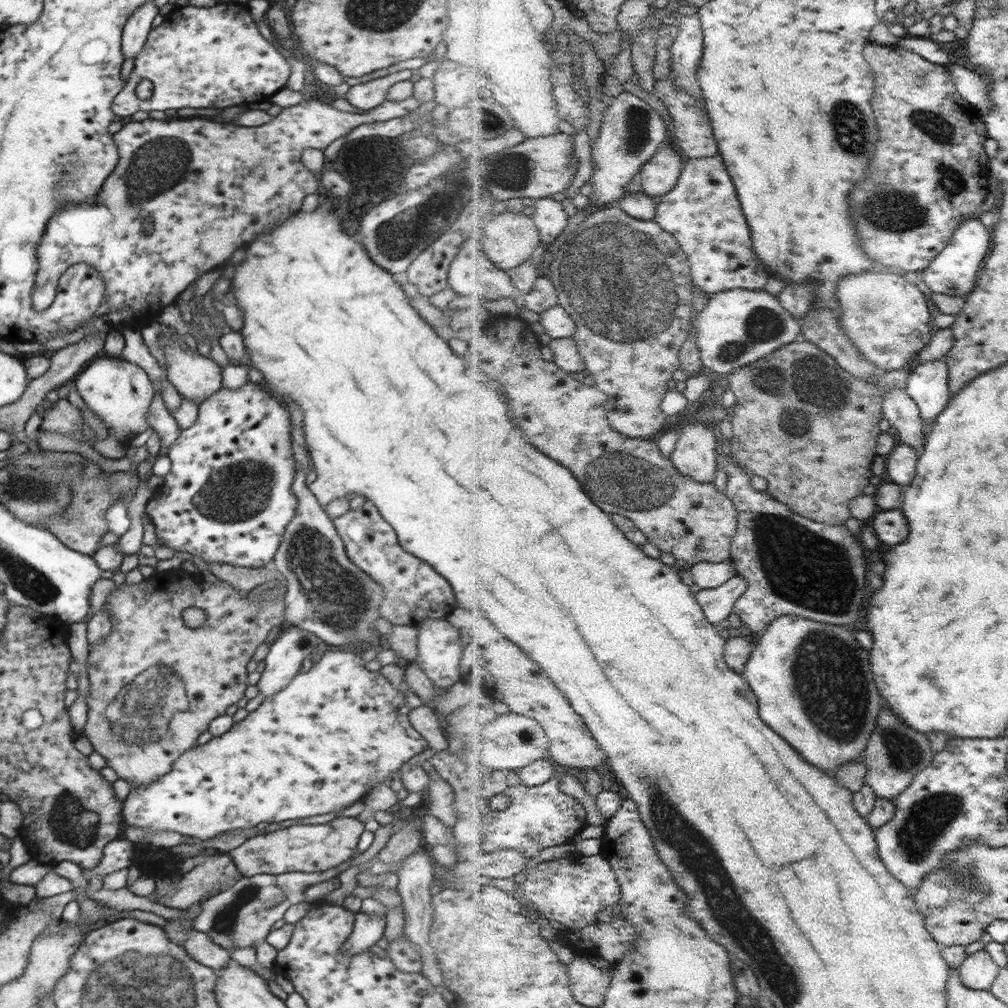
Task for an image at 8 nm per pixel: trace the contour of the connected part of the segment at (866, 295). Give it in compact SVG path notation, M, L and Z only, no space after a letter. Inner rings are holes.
M879 269L866 274L850 274L839 287L844 328L862 353L884 373L911 370L918 353L930 342L930 312L924 294L895 269Z

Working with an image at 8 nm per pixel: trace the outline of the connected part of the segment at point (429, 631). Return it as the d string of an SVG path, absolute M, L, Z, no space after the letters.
M444 619L422 620L418 629L416 663L439 691L461 679L462 646L458 628Z

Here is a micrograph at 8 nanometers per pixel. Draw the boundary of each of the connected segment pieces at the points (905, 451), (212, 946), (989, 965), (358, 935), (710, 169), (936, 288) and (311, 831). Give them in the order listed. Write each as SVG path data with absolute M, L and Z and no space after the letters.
M902 443L890 456L886 457L887 472L895 483L908 486L914 482L919 455L914 446Z
M192 928L192 930L184 929L184 934L188 936L183 946L186 953L199 963L218 971L233 962L230 958L231 952L208 938L206 933Z
M986 950L976 951L968 954L959 966L961 982L970 989L990 990L999 969Z
M357 912L353 931L342 945L342 954L354 956L354 954L362 954L369 950L370 946L375 945L380 938L384 937L385 924L385 916Z
M724 157L689 158L681 182L662 197L656 220L674 234L690 256L695 284L712 295L732 289L764 291L770 271L757 256L753 230Z
M970 218L957 228L942 253L920 272L920 279L926 283L932 293L966 298L976 290L978 273L991 252L991 246L991 229L983 226L979 218Z
M336 817L325 824L292 825L278 831L263 832L263 835L250 838L242 846L224 854L231 856L244 877L285 872L314 874L333 871L335 866L356 854L362 832L364 823L356 817Z

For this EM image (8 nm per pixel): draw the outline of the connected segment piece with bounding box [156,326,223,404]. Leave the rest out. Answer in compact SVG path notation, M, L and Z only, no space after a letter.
M166 326L164 332L160 332L160 334L164 334L167 338L164 345L160 344L159 336L156 340L156 345L164 351L167 361L165 378L174 385L182 398L186 397L186 399L198 401L198 404L200 404L208 397L212 396L212 394L216 393L216 391L220 390L220 387L222 387L223 368L218 366L218 364L216 364L210 357L204 357L203 354L200 355L198 352L193 352L190 348L184 346L178 338L176 328Z

